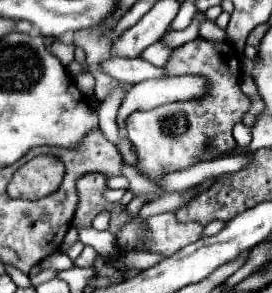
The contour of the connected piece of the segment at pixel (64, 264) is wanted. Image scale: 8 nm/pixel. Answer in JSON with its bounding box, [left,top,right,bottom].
[39,252,73,272]

